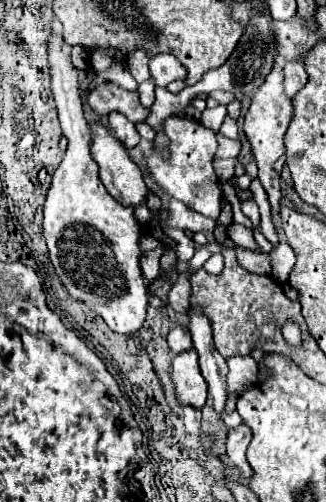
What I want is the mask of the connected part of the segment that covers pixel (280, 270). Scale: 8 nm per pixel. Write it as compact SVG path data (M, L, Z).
M282 239L280 243L270 252L272 264L272 276L280 282L286 282L289 274L296 263L293 249Z

